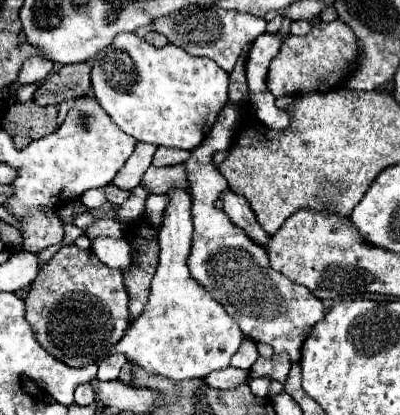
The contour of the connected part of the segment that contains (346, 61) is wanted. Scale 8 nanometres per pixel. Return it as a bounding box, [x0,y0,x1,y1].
[267,19,359,97]

